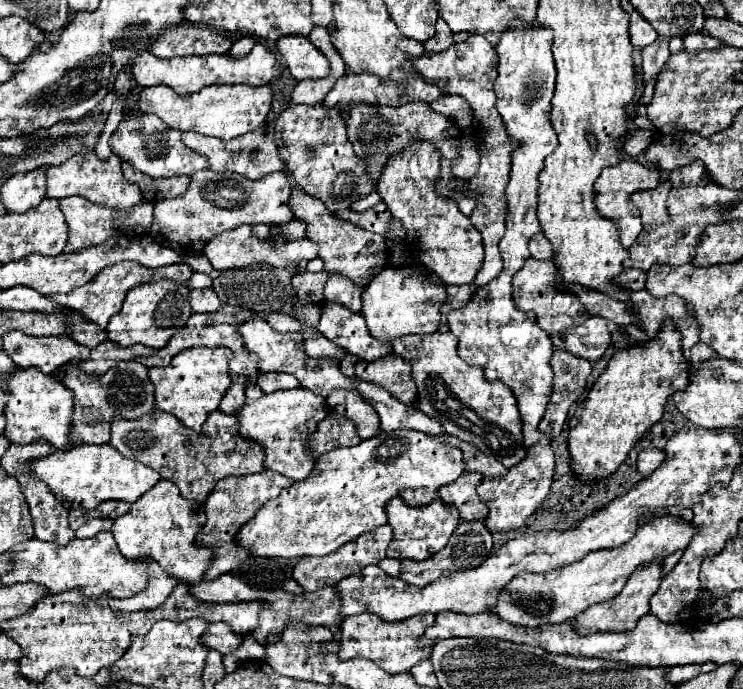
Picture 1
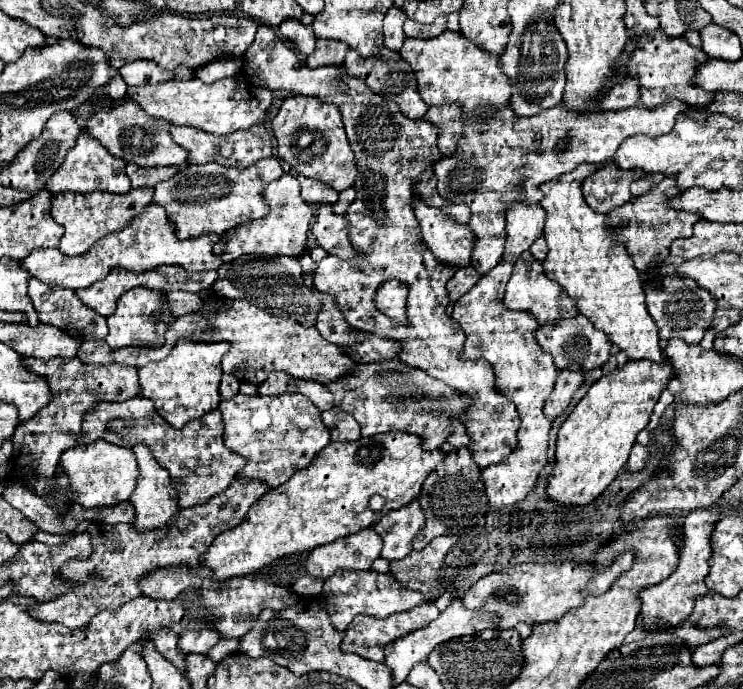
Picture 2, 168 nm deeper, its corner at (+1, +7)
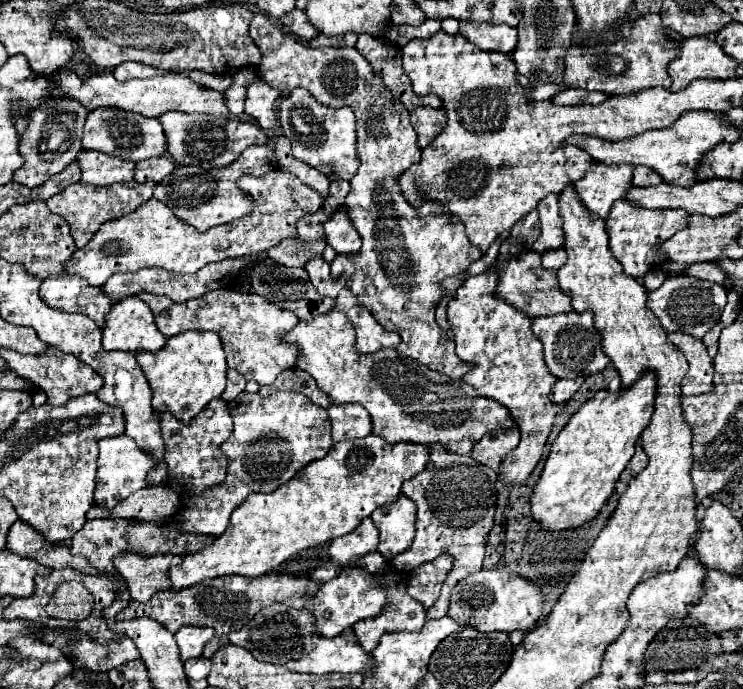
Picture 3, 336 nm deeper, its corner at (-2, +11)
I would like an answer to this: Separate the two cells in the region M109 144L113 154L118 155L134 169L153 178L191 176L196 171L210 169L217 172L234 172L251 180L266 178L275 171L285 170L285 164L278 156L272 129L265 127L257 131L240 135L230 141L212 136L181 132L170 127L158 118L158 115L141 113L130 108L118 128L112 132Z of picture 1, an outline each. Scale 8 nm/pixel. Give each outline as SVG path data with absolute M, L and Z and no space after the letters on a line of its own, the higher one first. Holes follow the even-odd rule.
M130 108L118 128L112 132L109 144L113 154L118 155L125 163L130 163L134 169L153 178L175 177L176 175L191 176L196 171L208 169L208 160L194 150L186 148L181 141L182 132L167 127L158 115L141 113Z
M265 127L257 131L240 135L230 141L224 141L212 136L195 134L195 132L182 132L181 141L190 150L208 160L208 169L217 172L234 172L251 180L266 178L266 175L275 171L285 170L285 164L278 156L277 144L274 143L272 129Z

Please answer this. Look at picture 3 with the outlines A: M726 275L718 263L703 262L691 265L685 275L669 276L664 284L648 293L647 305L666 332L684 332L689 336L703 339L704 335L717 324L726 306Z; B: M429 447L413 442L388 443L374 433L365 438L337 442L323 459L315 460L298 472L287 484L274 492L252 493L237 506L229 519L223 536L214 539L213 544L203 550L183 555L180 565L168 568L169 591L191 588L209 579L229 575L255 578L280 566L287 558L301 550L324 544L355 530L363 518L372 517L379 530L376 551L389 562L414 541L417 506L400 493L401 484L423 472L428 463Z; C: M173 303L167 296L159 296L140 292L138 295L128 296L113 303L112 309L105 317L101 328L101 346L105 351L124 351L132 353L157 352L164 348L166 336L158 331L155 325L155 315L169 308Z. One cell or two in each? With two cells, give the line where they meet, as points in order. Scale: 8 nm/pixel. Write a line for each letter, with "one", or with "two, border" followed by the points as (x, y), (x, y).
A: two, border (686, 274), (716, 281), (724, 286)
B: two, border (401, 495), (389, 503), (378, 507), (371, 516)
C: two, border (136, 295), (147, 305), (155, 314)

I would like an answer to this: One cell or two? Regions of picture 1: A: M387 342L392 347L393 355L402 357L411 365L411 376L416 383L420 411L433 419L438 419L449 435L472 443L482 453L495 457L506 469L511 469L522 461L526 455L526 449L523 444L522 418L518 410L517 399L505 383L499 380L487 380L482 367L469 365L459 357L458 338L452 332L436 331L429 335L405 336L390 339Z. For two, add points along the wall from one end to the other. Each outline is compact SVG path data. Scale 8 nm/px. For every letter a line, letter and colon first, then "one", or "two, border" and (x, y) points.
A: one

